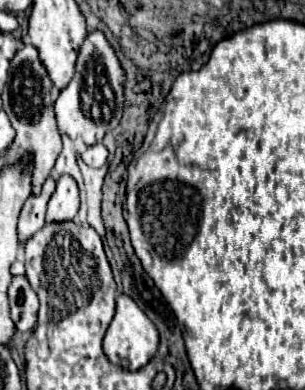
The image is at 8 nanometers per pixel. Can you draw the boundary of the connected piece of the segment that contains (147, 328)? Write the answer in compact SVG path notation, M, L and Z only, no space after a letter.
M118 294L116 298L116 314L108 326L108 332L103 338L102 347L104 354L112 364L122 366L124 370L138 370L148 364L148 360L156 354L158 348L158 330L154 322L138 308L138 304L126 296Z

